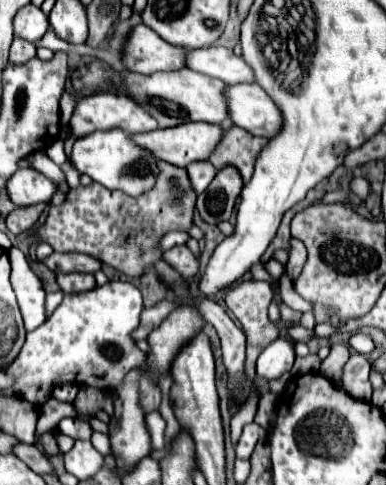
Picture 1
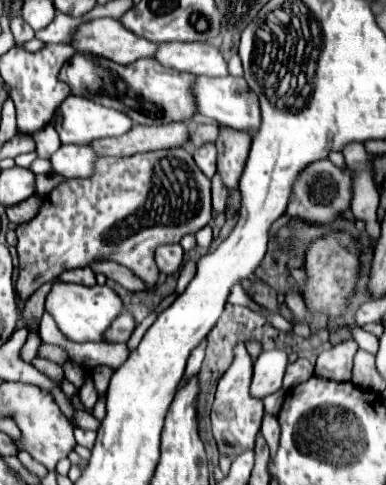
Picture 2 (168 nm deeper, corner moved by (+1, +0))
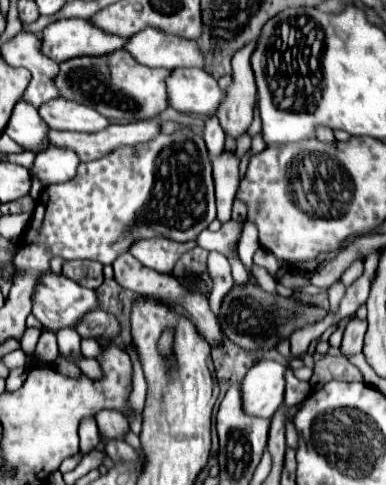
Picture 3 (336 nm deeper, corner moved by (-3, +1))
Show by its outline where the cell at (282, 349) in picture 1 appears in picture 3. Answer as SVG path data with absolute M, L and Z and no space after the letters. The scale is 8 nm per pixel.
M260 360L242 380L244 410L252 416L274 416L284 402L286 366L274 360Z

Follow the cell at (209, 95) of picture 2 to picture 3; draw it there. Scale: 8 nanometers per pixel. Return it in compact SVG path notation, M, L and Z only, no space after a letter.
M200 68L172 70L166 86L168 86L168 98L170 98L172 108L176 108L180 112L188 112L188 114L202 114L202 116L214 116L216 110L220 108L220 104L224 102L224 94L226 94L218 86L218 80L212 78L212 74L208 74L206 70L200 70Z

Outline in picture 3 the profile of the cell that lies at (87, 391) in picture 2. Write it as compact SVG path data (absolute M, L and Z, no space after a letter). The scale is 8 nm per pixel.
M62 328L58 332L58 348L60 348L60 354L64 356L74 356L74 360L78 360L82 356L80 352L80 334L76 330L68 330L68 328Z

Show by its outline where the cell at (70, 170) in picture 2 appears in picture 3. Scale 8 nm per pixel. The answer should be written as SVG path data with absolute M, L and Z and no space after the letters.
M48 148L40 154L36 154L32 174L38 176L44 184L56 184L56 182L68 182L72 176L76 176L80 158L74 150L68 148Z

